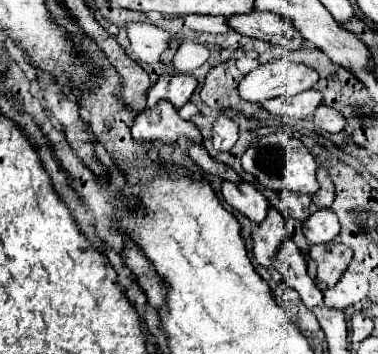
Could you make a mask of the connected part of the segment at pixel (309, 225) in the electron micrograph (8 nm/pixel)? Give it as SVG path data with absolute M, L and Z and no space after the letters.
M317 209L303 223L303 235L309 245L331 243L339 235L339 221L331 209Z

